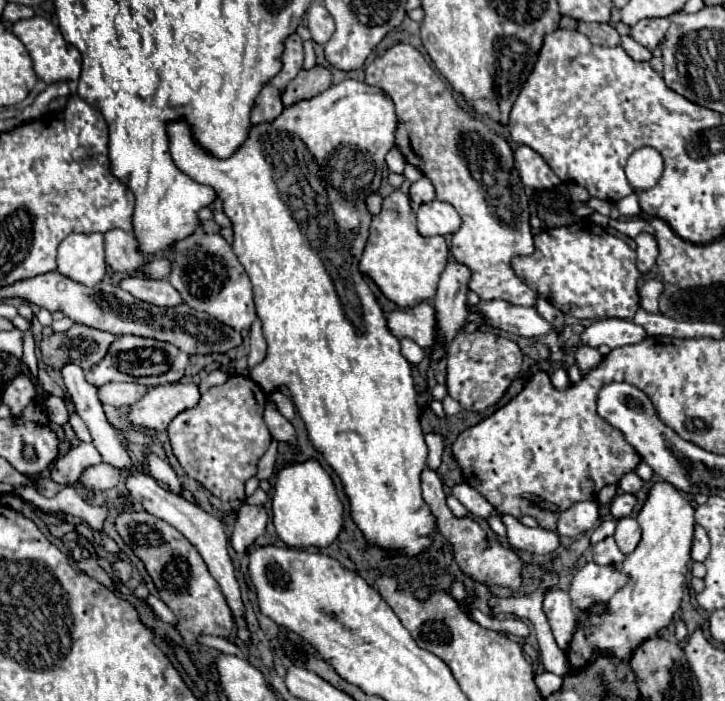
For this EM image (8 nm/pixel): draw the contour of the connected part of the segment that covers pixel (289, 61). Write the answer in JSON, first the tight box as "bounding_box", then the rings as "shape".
{"bounding_box":[272,33,304,91],"shape":[[[292,33],[290,37],[286,37],[284,41],[284,51],[280,55],[280,63],[282,69],[280,73],[272,79],[272,85],[278,87],[280,91],[284,91],[286,81],[292,81],[298,73],[298,69],[302,69],[302,61],[304,61],[304,51],[302,51],[302,39],[298,33]]]}

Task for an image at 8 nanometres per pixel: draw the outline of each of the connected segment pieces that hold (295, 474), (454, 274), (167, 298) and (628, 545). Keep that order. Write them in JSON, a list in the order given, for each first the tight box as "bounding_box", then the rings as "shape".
[{"bounding_box":[272,459,344,547],"shape":[[[318,459],[292,461],[276,473],[272,495],[272,521],[278,537],[288,547],[330,547],[344,527],[344,505],[330,473]]]},{"bounding_box":[434,261,472,341],"shape":[[[450,261],[440,275],[438,293],[434,297],[434,303],[436,303],[434,309],[438,309],[438,321],[442,321],[442,333],[446,333],[450,341],[462,327],[466,313],[470,313],[470,307],[468,307],[470,279],[472,279],[470,267],[458,261]]]},{"bounding_box":[118,277,182,307],"shape":[[[126,277],[118,285],[124,291],[132,293],[136,299],[146,301],[150,305],[174,307],[174,305],[182,303],[182,297],[178,297],[178,291],[166,279],[152,281],[152,279],[140,279],[140,277]]]},{"bounding_box":[614,517,642,555],"shape":[[[624,517],[616,525],[614,539],[616,539],[620,551],[624,555],[630,555],[636,549],[636,545],[640,543],[640,535],[642,535],[642,531],[640,531],[638,521],[634,517]]]}]

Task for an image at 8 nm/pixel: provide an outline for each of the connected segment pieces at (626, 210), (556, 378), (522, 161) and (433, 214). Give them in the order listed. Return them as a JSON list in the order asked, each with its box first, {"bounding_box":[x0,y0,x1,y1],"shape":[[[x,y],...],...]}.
[{"bounding_box":[616,195,640,217],"shape":[[[634,195],[622,199],[622,201],[616,203],[616,205],[618,205],[618,209],[620,209],[622,215],[630,215],[630,217],[632,217],[632,215],[638,215],[638,213],[640,213],[640,205],[638,205],[638,201],[636,201]]]},{"bounding_box":[550,369,570,391],"shape":[[[558,369],[550,379],[552,379],[552,385],[556,389],[560,389],[560,391],[564,391],[564,389],[570,387],[570,379],[568,379],[568,373],[564,369]]]},{"bounding_box":[514,145,560,189],"shape":[[[518,145],[518,149],[514,151],[514,159],[516,159],[516,167],[520,171],[522,183],[526,187],[550,189],[560,183],[558,175],[550,169],[550,165],[544,161],[544,157],[540,153],[536,153],[532,147]]]},{"bounding_box":[418,201,460,237],"shape":[[[444,201],[424,203],[418,209],[418,231],[424,237],[432,235],[448,235],[458,231],[460,215],[458,211]]]}]

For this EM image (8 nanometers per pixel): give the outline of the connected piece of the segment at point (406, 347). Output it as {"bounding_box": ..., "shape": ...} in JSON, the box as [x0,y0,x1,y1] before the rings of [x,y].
{"bounding_box":[400,339,424,365],"shape":[[[400,339],[400,345],[402,345],[402,355],[410,361],[410,363],[414,363],[414,365],[418,365],[422,359],[424,359],[424,349],[422,347],[418,347],[412,339]]]}

